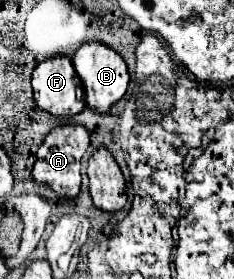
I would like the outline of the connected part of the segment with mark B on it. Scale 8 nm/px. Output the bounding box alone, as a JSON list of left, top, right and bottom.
[73,41,129,113]

